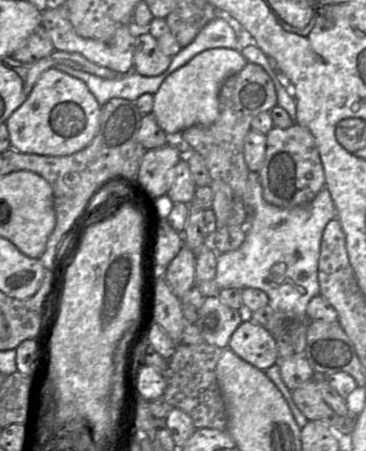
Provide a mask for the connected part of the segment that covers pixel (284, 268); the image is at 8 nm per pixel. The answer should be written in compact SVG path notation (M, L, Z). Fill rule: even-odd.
M249 172L247 190L242 197L248 208L246 238L237 250L217 255L216 283L220 289L257 288L269 297L269 305L286 315L306 315L310 300L320 294L318 264L321 239L326 225L336 218L336 208L327 188L323 188L312 202L301 207L280 208L268 203L264 196L258 172Z

